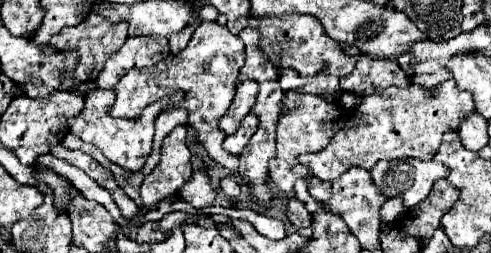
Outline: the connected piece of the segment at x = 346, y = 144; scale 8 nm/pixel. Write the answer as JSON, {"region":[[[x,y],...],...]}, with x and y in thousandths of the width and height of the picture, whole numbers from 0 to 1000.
{"region":[[[923,316],[894,332],[894,348],[853,348],[833,332],[829,348],[788,348],[772,372],[739,379],[735,419],[719,443],[719,498],[695,506],[666,585],[642,609],[609,617],[609,640],[650,711],[682,711],[715,656],[756,664],[768,632],[800,625],[853,625],[878,632],[898,569],[898,538],[914,514],[935,514],[939,482],[967,443],[967,411],[955,364],[931,356]]]}

